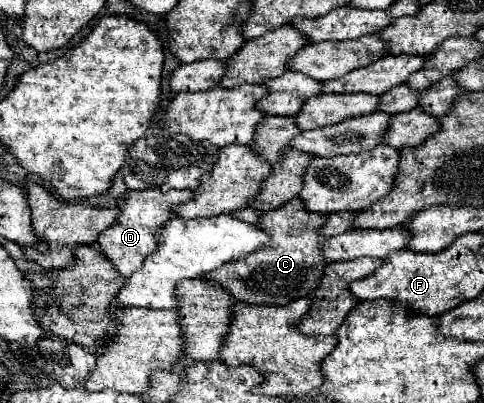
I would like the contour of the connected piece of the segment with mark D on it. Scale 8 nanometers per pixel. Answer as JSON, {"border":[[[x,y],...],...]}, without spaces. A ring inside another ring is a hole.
{"border":[[[130,190],[126,194],[126,200],[120,204],[122,214],[118,216],[118,220],[98,236],[102,254],[106,254],[120,270],[120,274],[128,278],[134,270],[138,270],[138,266],[142,266],[146,256],[156,250],[156,232],[162,228],[162,224],[176,216],[176,206],[190,202],[194,194],[194,190],[168,190],[166,194],[160,190]]]}

